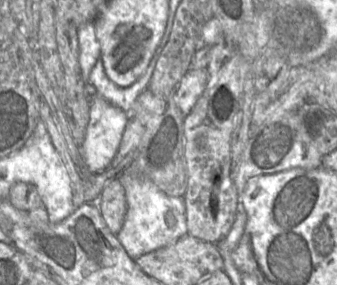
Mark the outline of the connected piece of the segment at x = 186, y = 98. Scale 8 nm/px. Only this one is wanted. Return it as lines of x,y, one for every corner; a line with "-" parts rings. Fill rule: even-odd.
206,68
189,71
180,81
175,93
174,102
184,115
188,115
205,91
208,82

